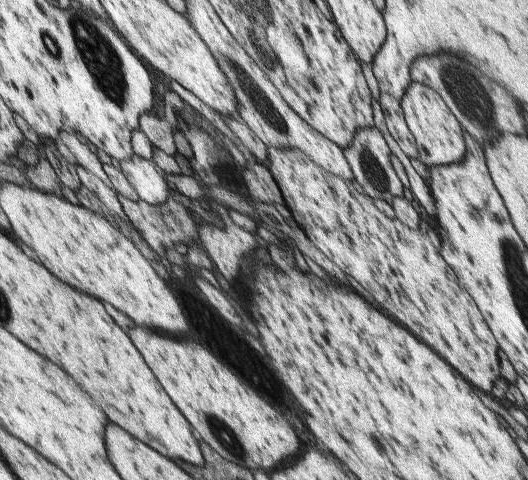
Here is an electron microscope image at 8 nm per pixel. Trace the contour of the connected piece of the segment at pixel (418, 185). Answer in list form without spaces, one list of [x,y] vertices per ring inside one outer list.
[[[371,96],[371,100],[369,100],[369,108],[371,108],[373,126],[381,132],[381,136],[383,136],[383,140],[385,140],[389,152],[401,162],[401,166],[403,166],[403,170],[405,170],[405,174],[407,174],[407,186],[409,186],[411,194],[413,194],[413,196],[417,198],[417,202],[425,208],[427,216],[429,216],[429,218],[435,218],[435,204],[433,204],[433,198],[431,198],[431,190],[427,188],[427,184],[423,182],[423,178],[413,170],[409,156],[405,156],[405,154],[399,150],[399,146],[395,144],[395,140],[393,140],[391,134],[387,132],[387,126],[385,126],[385,120],[383,120],[383,110],[381,110],[379,102],[377,102],[373,96]]]

